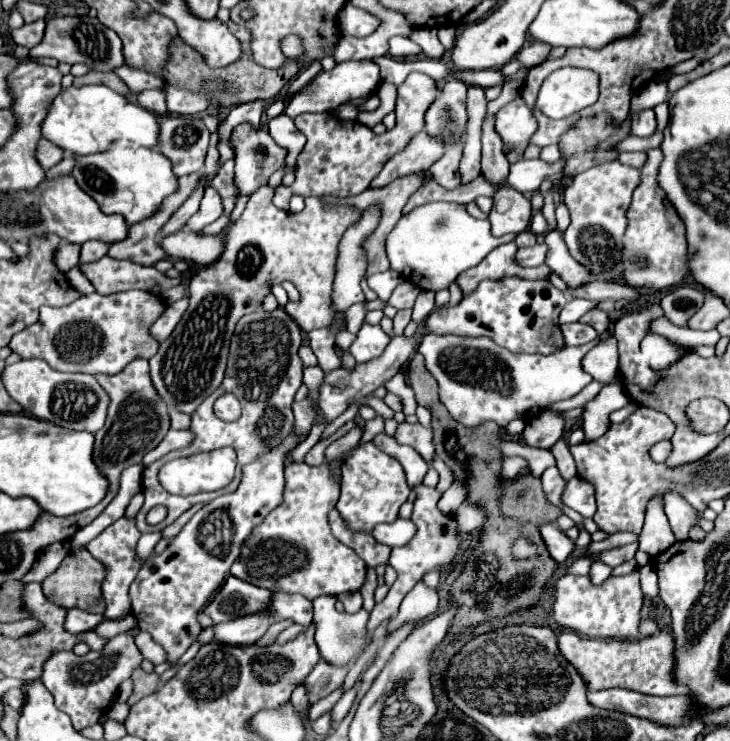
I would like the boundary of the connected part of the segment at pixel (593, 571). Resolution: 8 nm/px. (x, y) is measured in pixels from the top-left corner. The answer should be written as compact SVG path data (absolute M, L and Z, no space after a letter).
M595 561L592 563L592 567L590 567L590 581L594 585L600 585L600 583L604 583L610 577L610 573L612 573L610 566L600 561Z

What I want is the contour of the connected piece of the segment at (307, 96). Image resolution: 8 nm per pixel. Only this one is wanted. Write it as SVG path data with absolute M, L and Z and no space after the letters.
M346 61L336 65L332 71L318 73L318 77L306 89L302 89L298 95L290 99L284 112L292 119L298 117L300 113L328 113L346 101L370 97L372 93L378 91L380 83L382 83L380 69L372 61Z

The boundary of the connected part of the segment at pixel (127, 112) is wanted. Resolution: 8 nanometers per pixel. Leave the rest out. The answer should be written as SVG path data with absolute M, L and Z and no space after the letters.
M84 85L66 87L54 97L48 107L48 115L42 121L42 137L64 149L66 153L90 155L100 153L110 147L116 139L128 139L132 143L154 147L158 135L158 123L152 113L126 101L126 97L104 85Z

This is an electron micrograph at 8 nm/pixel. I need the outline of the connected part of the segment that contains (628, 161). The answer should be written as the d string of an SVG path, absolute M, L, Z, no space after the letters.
M622 152L619 154L618 161L635 168L641 168L646 162L646 154L644 152Z

